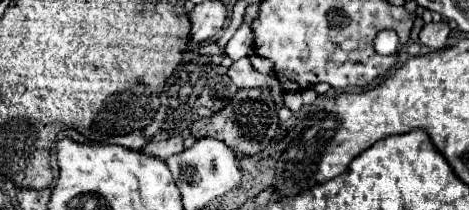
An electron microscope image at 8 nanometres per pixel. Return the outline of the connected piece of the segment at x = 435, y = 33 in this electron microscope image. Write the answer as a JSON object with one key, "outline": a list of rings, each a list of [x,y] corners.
{"outline":[[[439,21],[439,23],[427,23],[419,35],[419,41],[429,47],[431,51],[437,51],[437,49],[443,49],[445,43],[447,43],[447,37],[449,37],[451,29],[445,21]]]}

